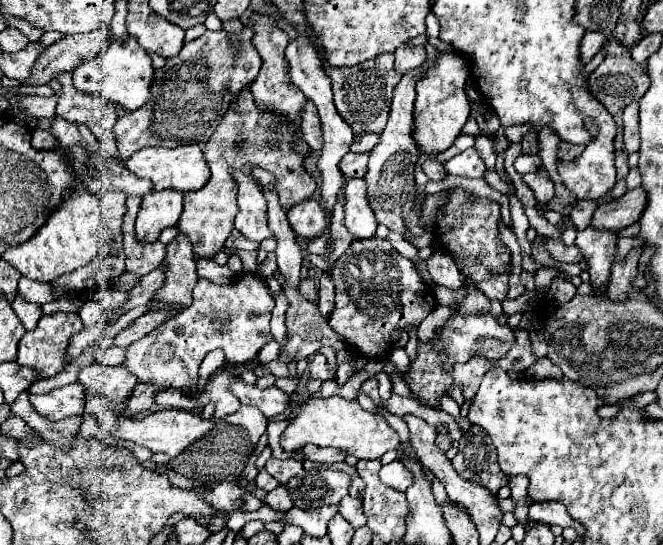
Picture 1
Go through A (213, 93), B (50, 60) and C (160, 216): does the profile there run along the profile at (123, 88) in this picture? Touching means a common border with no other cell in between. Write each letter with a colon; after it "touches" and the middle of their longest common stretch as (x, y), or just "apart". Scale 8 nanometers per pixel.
A: touches (148, 98)
B: touches (93, 57)
C: apart

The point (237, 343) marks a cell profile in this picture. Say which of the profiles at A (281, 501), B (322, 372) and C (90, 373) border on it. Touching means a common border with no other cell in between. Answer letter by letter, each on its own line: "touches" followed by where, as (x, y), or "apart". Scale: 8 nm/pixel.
A: apart
B: apart
C: touches (130, 373)

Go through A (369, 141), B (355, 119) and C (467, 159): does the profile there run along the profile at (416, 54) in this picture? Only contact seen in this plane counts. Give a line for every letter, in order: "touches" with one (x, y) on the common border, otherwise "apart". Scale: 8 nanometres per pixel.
A: apart
B: touches (395, 67)
C: apart

